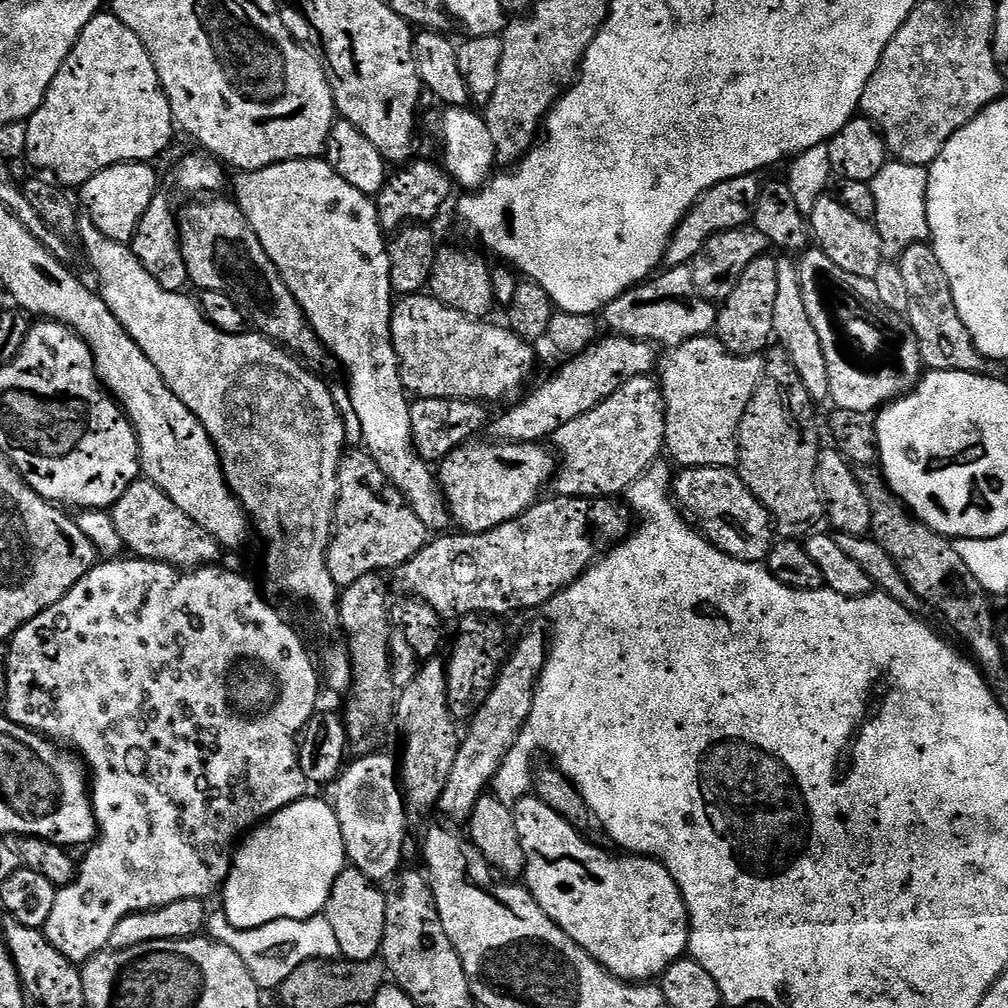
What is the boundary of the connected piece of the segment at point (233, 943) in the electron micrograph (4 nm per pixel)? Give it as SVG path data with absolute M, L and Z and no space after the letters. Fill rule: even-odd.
M216 914L209 919L206 928L211 939L230 946L230 950L234 950L234 954L238 954L238 958L246 962L250 974L262 990L279 989L282 981L290 978L290 974L294 974L294 970L298 970L302 962L331 960L340 956L334 930L323 915L311 916L308 920L275 920L266 926L239 929L223 914Z

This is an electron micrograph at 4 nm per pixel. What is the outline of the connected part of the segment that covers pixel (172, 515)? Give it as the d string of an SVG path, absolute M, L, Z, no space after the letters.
M141 478L136 480L118 498L118 502L113 504L111 509L112 521L120 535L120 543L125 549L128 548L133 557L141 560L153 560L163 564L173 564L175 568L181 570L191 570L203 568L217 563L216 560L222 555L222 549L217 540L190 514L182 514L174 502L164 493L152 480Z

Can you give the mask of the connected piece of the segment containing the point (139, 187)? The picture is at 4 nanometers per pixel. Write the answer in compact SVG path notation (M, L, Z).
M148 162L115 164L94 174L94 178L87 180L79 189L78 200L87 219L92 220L98 226L98 230L106 234L106 238L131 245L138 230L138 222L142 222L142 216L158 196L156 172L152 167L153 165Z

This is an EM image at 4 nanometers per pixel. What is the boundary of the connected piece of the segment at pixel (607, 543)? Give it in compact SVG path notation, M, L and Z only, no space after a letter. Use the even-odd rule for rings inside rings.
M549 496L549 500L537 500L525 512L518 514L518 518L510 518L510 522L502 522L502 526L489 532L456 534L460 536L440 534L429 539L427 546L418 550L414 558L395 569L396 584L401 588L401 593L434 606L438 615L448 622L456 622L466 614L479 612L508 618L511 612L543 609L559 592L571 586L591 564L634 531L634 513L627 503L619 499Z

